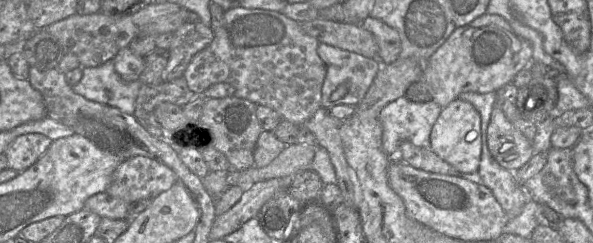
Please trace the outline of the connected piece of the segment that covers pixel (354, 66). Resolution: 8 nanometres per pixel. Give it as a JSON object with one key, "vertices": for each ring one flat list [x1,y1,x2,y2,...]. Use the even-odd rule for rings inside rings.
{"vertices":[[324,43,318,44,317,53,326,67,321,90,321,106,325,109,337,105,357,106,382,67,377,58,367,58],[341,84,347,85,348,93,340,100,332,101,331,95]]}

